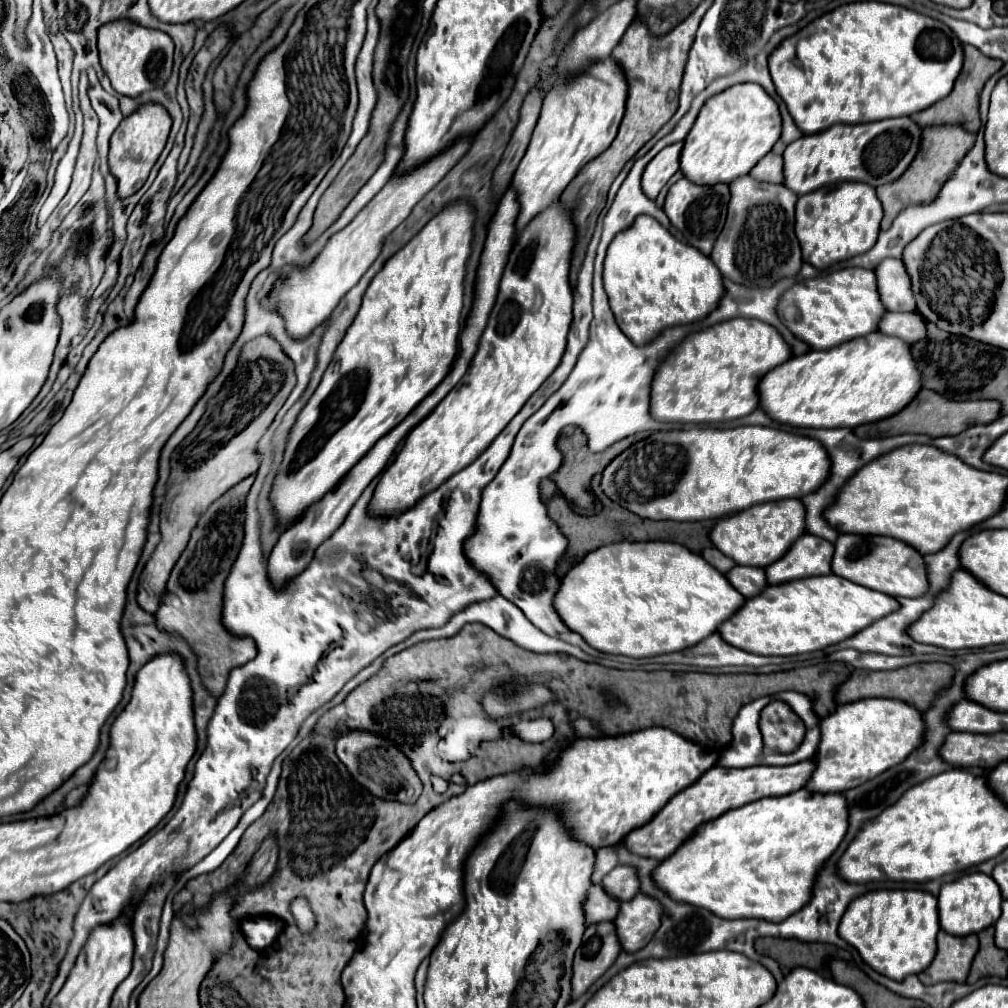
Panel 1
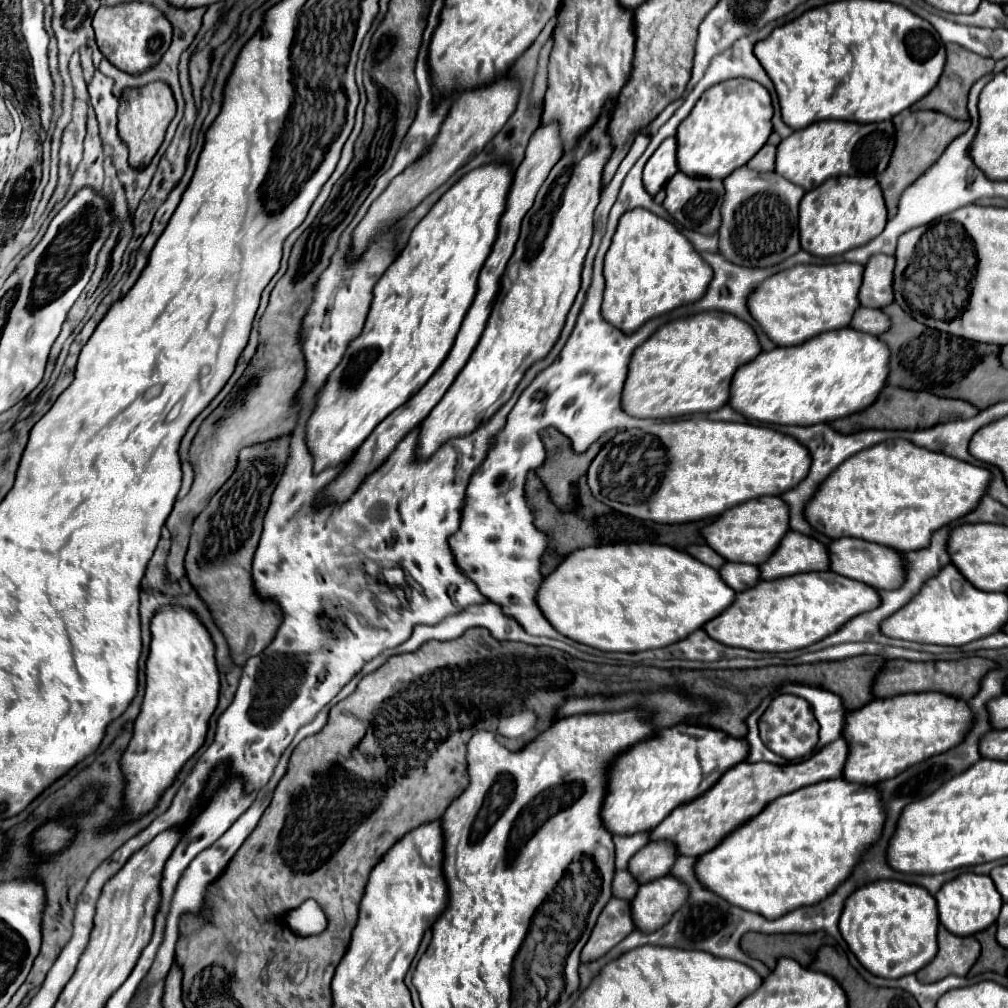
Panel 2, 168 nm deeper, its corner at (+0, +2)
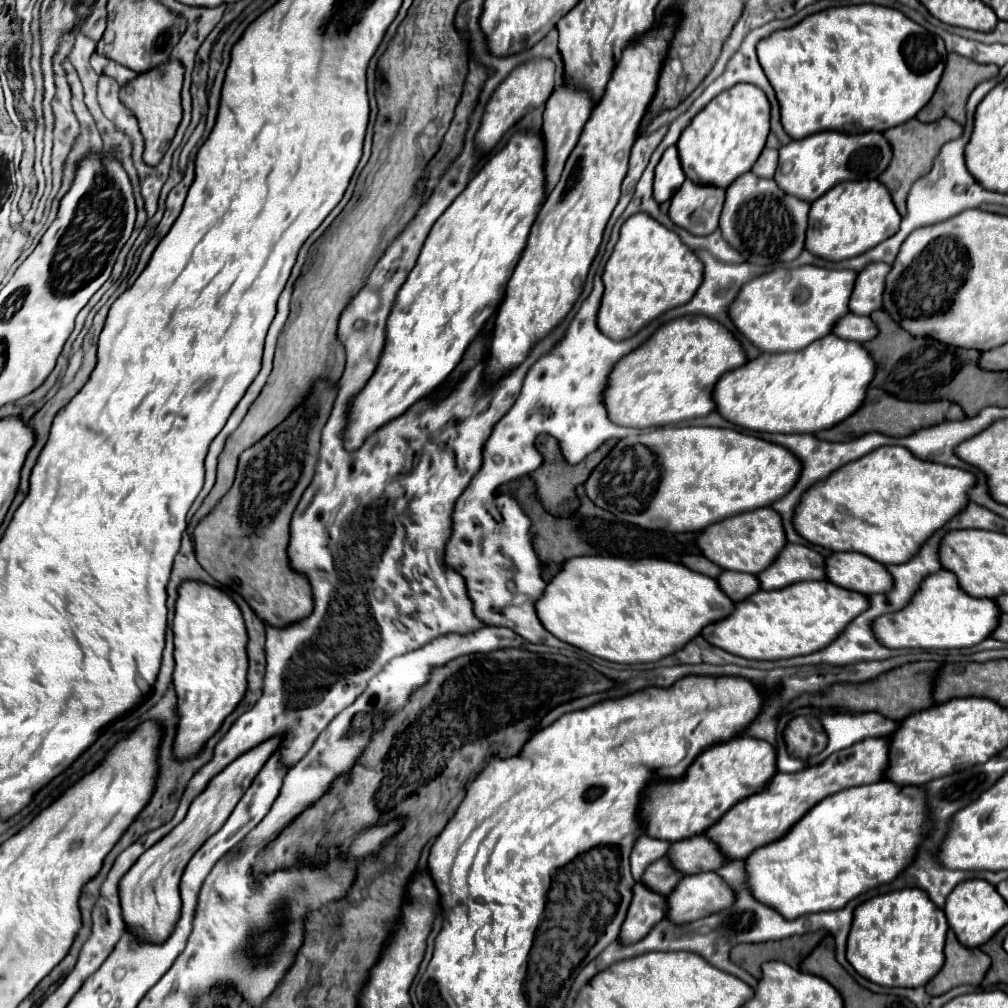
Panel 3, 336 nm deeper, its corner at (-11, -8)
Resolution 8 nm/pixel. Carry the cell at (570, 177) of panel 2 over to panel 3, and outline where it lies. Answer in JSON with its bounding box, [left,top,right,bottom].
[484,15,676,385]

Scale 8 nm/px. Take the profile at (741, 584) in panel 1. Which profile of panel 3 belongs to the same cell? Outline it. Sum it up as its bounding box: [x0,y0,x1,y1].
[720,571,760,601]

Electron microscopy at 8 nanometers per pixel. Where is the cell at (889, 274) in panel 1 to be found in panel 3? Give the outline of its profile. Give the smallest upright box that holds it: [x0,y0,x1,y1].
[850,263,890,315]

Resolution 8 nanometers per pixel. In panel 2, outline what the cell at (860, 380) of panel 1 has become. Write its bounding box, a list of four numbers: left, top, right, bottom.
[729,329,889,425]

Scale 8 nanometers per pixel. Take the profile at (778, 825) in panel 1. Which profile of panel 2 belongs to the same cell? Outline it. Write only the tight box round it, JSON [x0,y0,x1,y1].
[695,779,885,919]

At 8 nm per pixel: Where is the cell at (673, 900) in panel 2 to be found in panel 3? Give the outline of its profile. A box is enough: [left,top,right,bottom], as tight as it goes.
[666,871,734,925]

